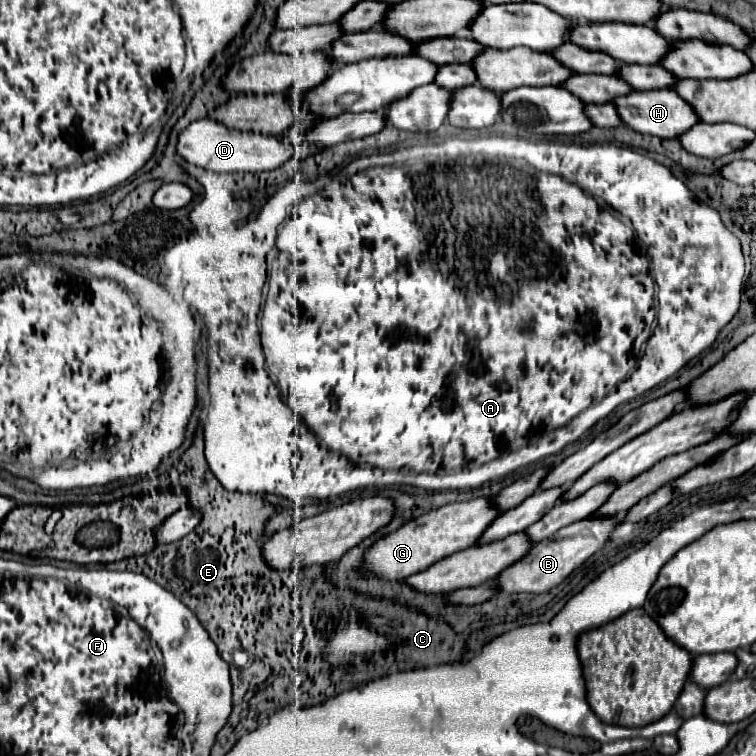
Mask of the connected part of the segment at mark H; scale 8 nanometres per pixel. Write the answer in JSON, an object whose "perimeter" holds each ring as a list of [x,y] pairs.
{"perimeter":[[[634,91],[632,95],[616,99],[618,113],[622,121],[632,127],[638,133],[658,135],[662,139],[678,139],[686,131],[690,131],[696,123],[700,123],[700,117],[692,109],[688,101],[684,101],[676,91]]]}

